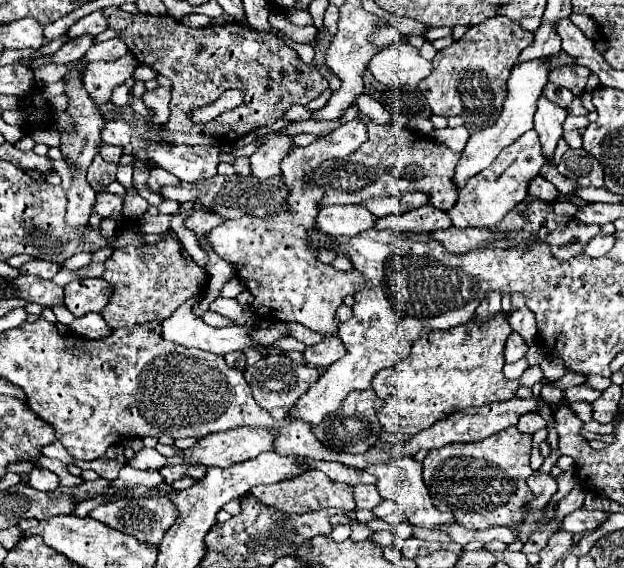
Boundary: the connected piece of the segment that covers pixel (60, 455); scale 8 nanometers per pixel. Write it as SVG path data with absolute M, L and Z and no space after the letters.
M53 442L53 444L45 446L45 450L41 450L41 454L55 458L55 460L61 460L63 464L73 464L73 458L67 454L67 450L61 446L61 442Z

